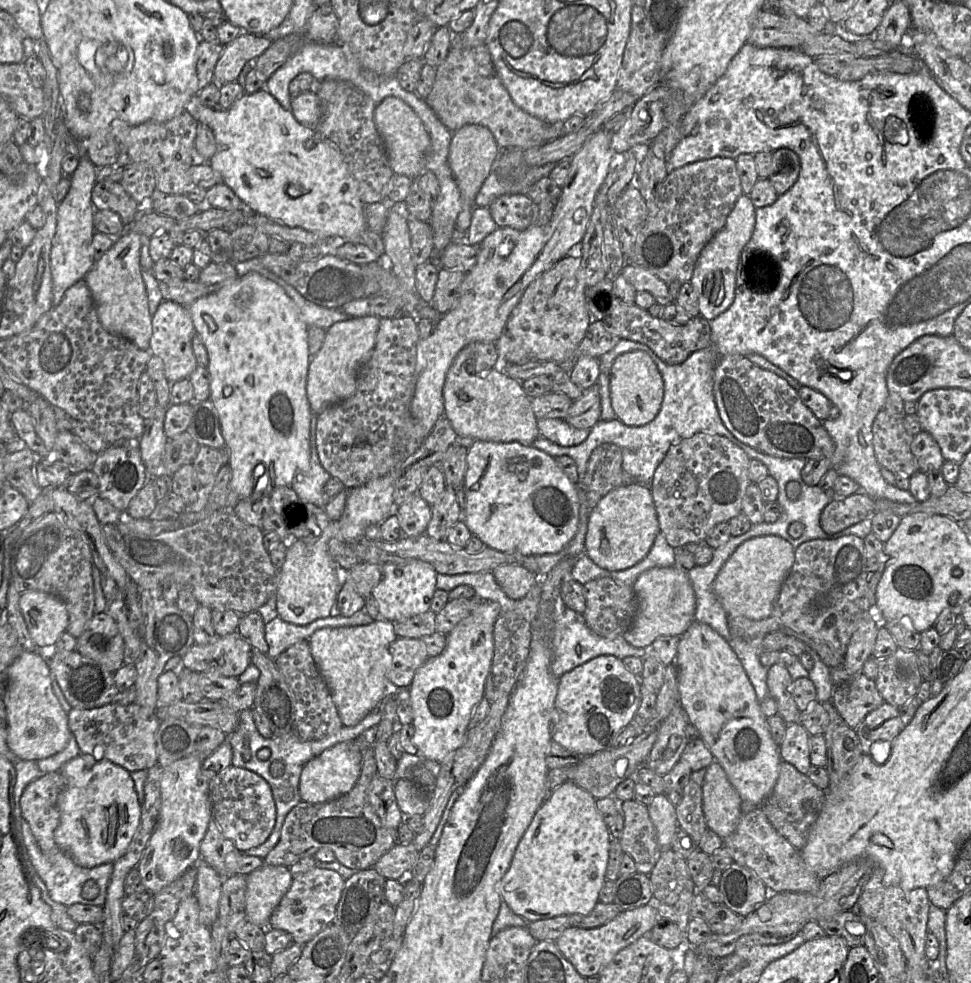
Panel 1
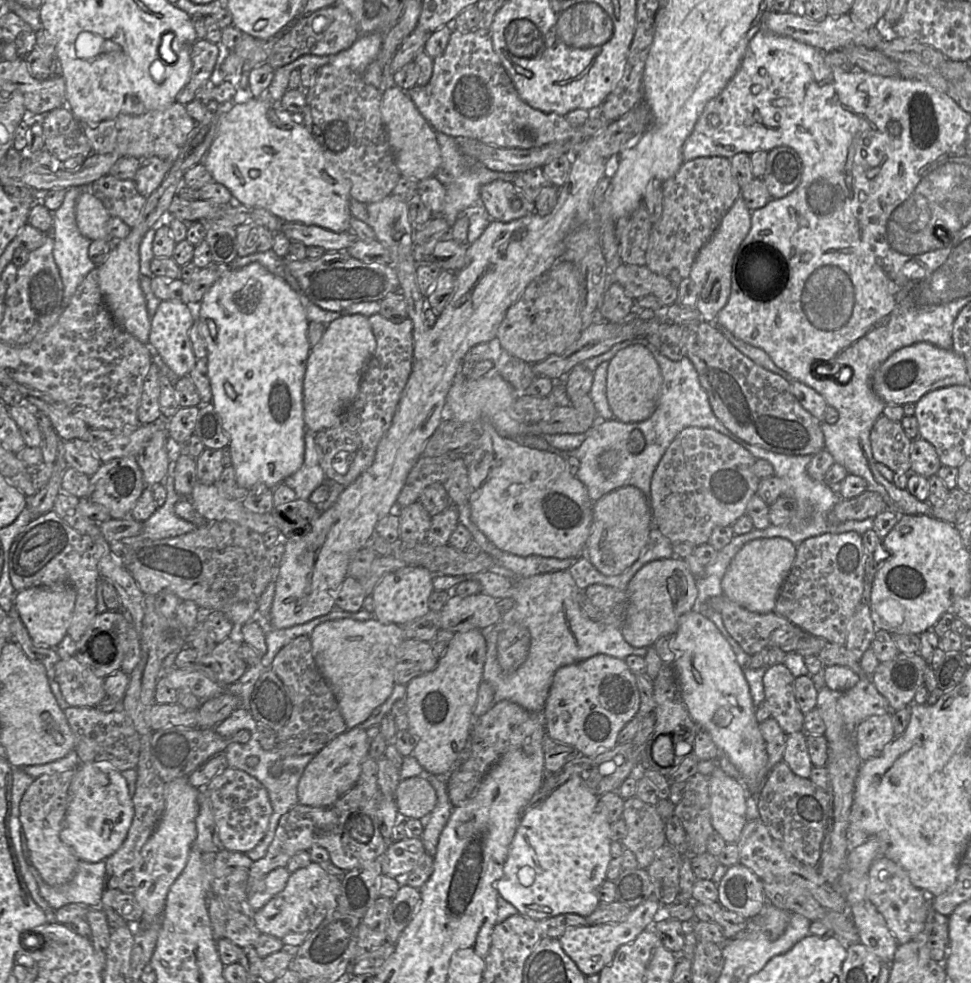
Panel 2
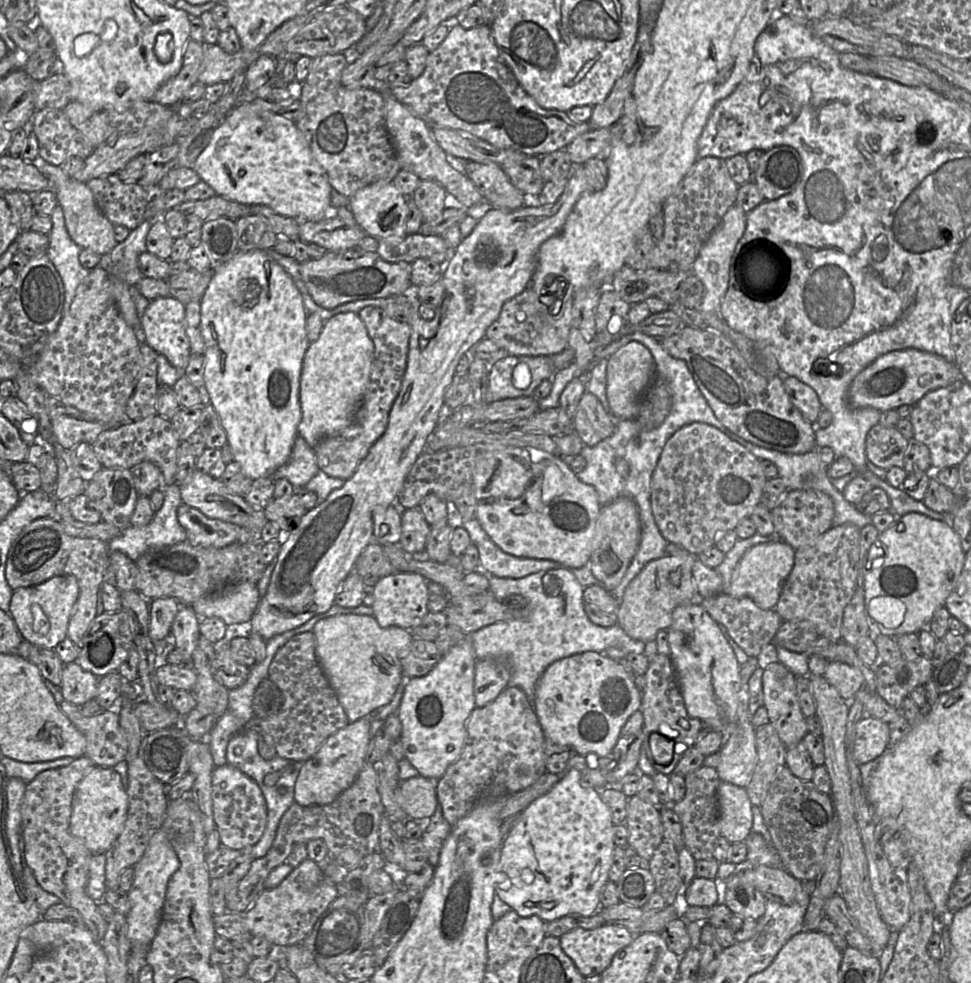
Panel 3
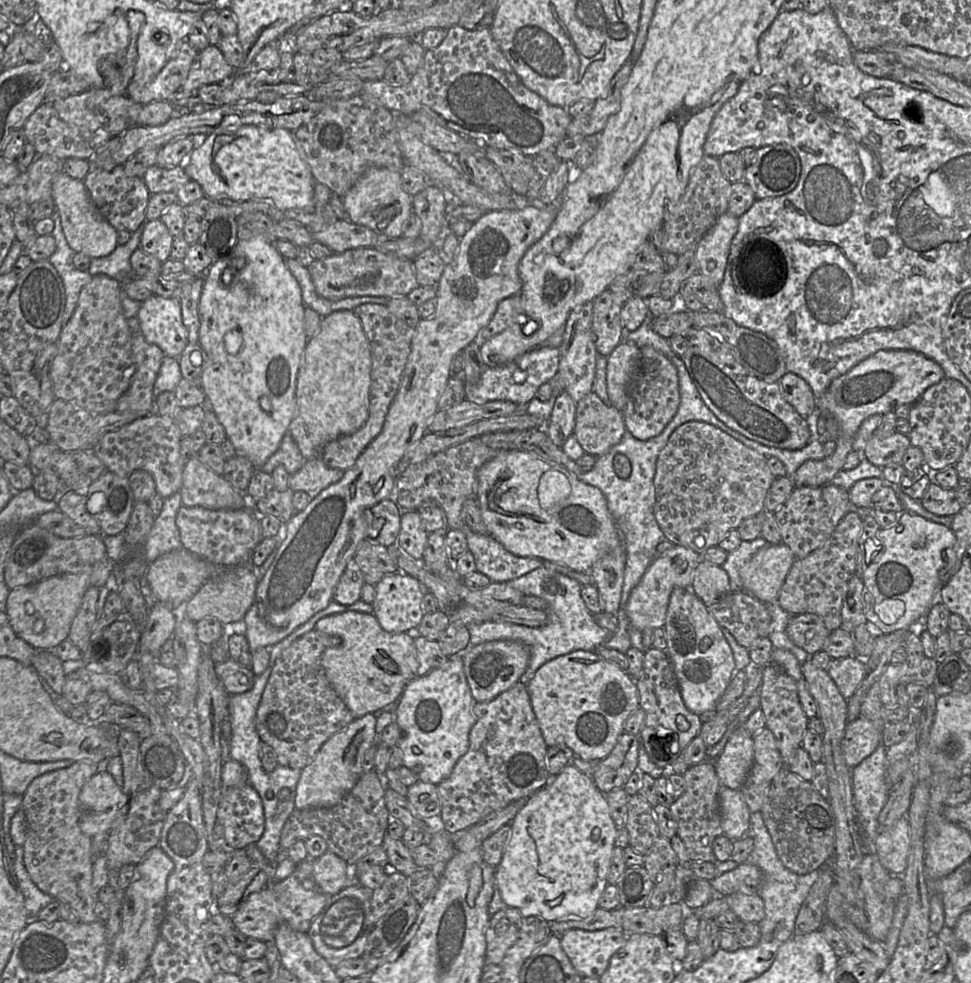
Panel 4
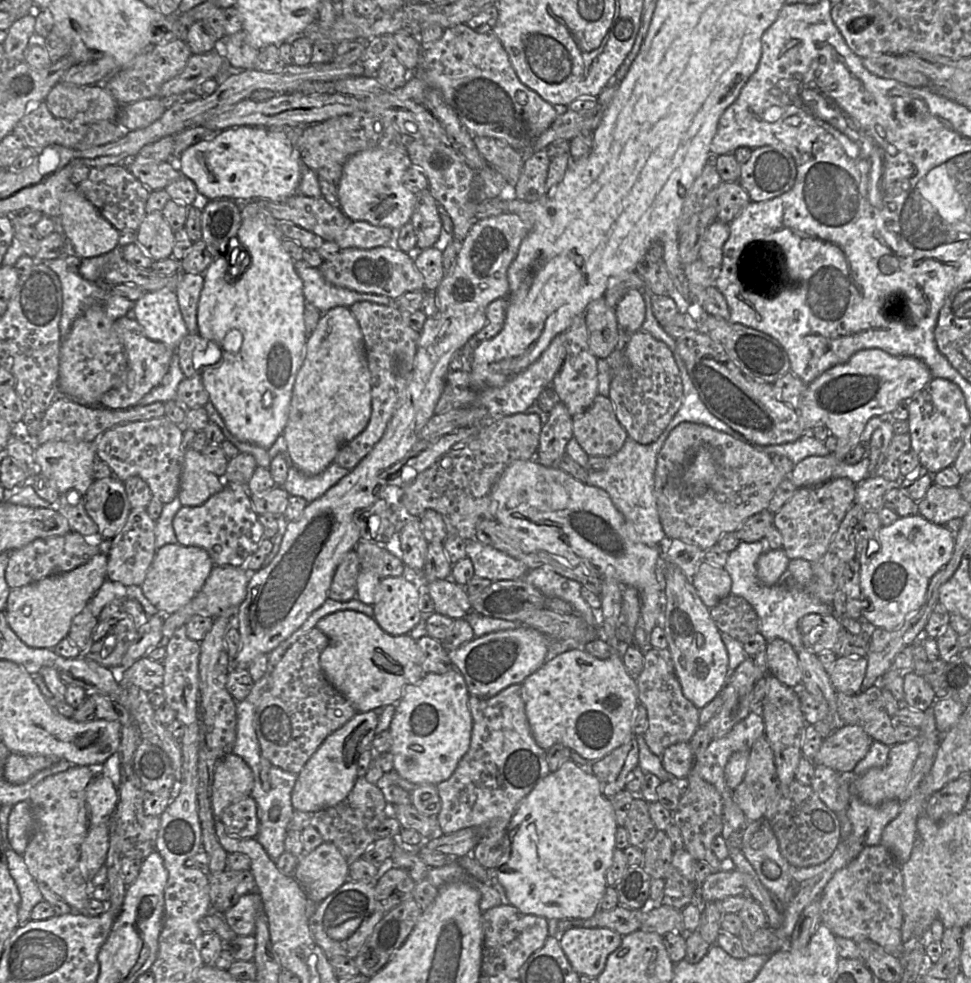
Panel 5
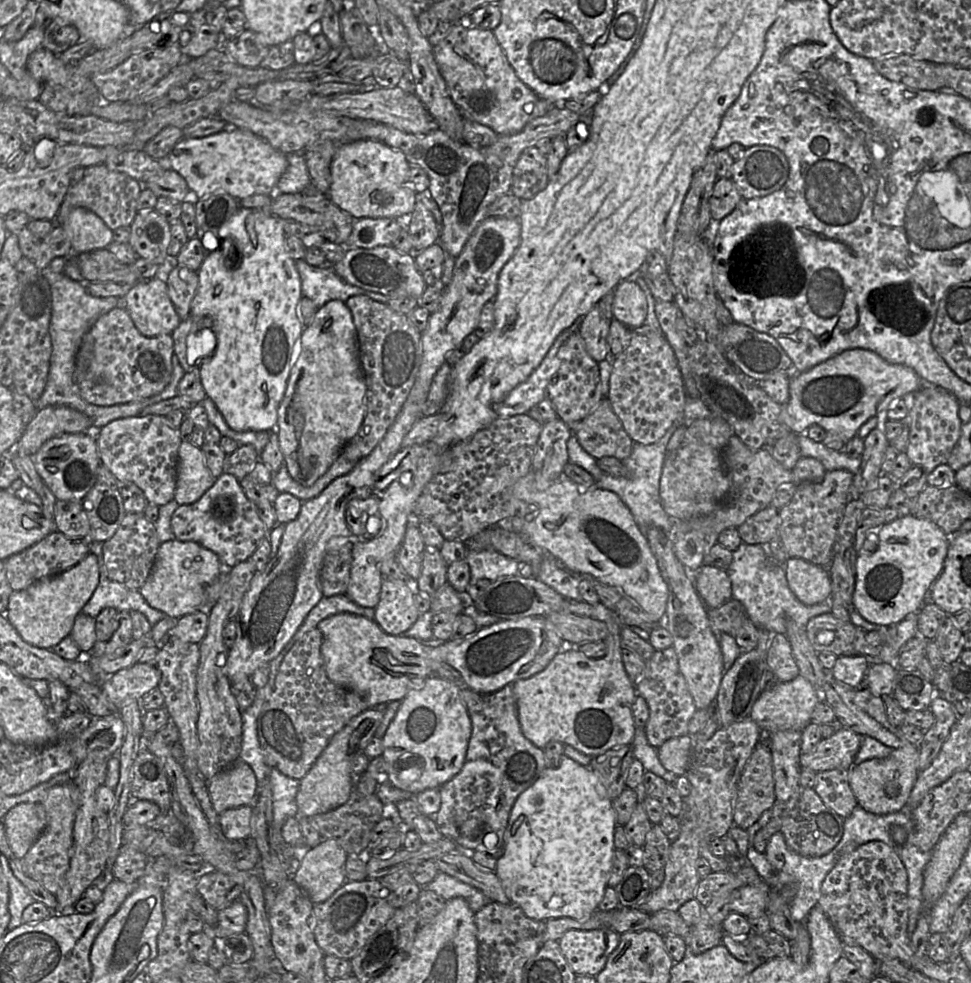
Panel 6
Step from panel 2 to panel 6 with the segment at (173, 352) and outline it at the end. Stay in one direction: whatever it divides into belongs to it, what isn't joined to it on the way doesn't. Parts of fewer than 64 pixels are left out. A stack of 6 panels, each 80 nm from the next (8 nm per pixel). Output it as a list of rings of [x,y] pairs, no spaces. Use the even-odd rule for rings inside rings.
[[[164,275],[138,282],[130,288],[124,298],[127,312],[140,333],[146,337],[172,334],[181,322],[168,295],[168,286]]]

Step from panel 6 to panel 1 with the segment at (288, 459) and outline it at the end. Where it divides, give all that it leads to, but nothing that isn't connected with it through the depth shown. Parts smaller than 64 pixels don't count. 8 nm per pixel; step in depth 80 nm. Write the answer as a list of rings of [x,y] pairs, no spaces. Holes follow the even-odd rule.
[[[370,314],[339,321],[326,330],[320,350],[310,360],[307,374],[306,394],[312,415],[319,415],[329,406],[344,401],[355,393],[359,373],[373,352],[379,322],[379,317]]]

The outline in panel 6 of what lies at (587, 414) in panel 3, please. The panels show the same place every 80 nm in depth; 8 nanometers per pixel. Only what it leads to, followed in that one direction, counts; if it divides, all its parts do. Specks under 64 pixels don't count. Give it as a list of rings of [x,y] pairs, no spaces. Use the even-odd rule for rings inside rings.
[[[605,397],[572,431],[582,448],[595,459],[628,458],[634,442]]]

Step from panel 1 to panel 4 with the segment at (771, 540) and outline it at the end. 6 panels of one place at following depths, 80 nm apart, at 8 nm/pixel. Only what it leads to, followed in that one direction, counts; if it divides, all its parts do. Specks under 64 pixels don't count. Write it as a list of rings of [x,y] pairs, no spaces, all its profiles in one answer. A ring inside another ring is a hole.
[[[784,543],[765,546],[741,569],[743,590],[763,603],[778,601],[795,559]]]

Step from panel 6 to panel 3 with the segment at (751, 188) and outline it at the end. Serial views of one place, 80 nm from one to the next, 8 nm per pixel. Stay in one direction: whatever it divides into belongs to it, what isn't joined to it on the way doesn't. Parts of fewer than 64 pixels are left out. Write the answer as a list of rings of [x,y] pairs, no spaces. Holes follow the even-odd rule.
[[[778,146],[765,151],[760,159],[759,167],[752,174],[751,181],[756,184],[764,200],[774,200],[791,193],[802,177],[802,160],[798,152],[791,146]]]

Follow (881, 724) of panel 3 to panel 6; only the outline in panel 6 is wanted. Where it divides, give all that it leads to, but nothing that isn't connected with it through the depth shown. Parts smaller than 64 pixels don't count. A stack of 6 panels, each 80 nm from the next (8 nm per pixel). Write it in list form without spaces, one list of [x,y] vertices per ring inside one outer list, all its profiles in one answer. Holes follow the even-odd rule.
[[[840,727],[829,738],[822,738],[808,753],[799,758],[801,768],[818,773],[827,770],[850,770],[860,747],[858,733]]]

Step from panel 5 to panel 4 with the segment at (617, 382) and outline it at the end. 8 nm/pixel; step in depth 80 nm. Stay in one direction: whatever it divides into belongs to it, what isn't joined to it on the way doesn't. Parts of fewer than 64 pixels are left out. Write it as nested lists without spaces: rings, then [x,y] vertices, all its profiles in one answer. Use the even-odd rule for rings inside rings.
[[[651,346],[641,350],[640,371],[629,387],[628,402],[622,410],[625,428],[636,439],[647,441],[659,435],[677,413],[680,404],[676,367],[661,352]]]

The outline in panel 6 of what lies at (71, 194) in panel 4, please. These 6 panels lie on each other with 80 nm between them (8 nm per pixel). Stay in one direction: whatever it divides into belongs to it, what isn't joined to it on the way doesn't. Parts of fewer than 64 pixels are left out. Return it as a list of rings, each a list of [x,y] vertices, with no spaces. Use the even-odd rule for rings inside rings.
[[[74,208],[61,225],[70,238],[74,254],[108,248],[113,243],[113,230],[86,208]]]

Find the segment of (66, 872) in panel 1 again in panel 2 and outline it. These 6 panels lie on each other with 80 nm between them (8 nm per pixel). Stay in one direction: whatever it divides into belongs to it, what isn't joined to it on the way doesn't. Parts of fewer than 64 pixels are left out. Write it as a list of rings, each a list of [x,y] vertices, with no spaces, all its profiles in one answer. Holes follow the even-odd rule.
[[[22,830],[22,845],[25,860],[29,870],[39,886],[41,897],[48,905],[57,910],[68,904],[82,903],[89,907],[101,907],[106,876],[106,860],[96,863],[79,861],[74,877],[63,885],[50,886],[44,882],[39,871],[34,868],[30,860],[30,851],[25,833]]]

